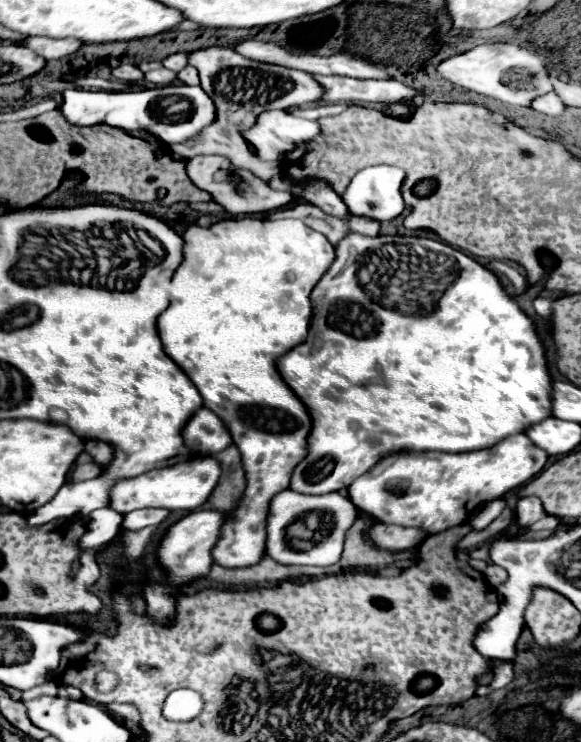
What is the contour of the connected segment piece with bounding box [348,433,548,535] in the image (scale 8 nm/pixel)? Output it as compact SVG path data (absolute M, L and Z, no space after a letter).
M526 435L506 437L498 445L468 453L400 451L380 459L370 471L348 487L350 501L382 523L422 527L436 535L464 523L484 501L494 501L528 483L544 465L548 455Z

